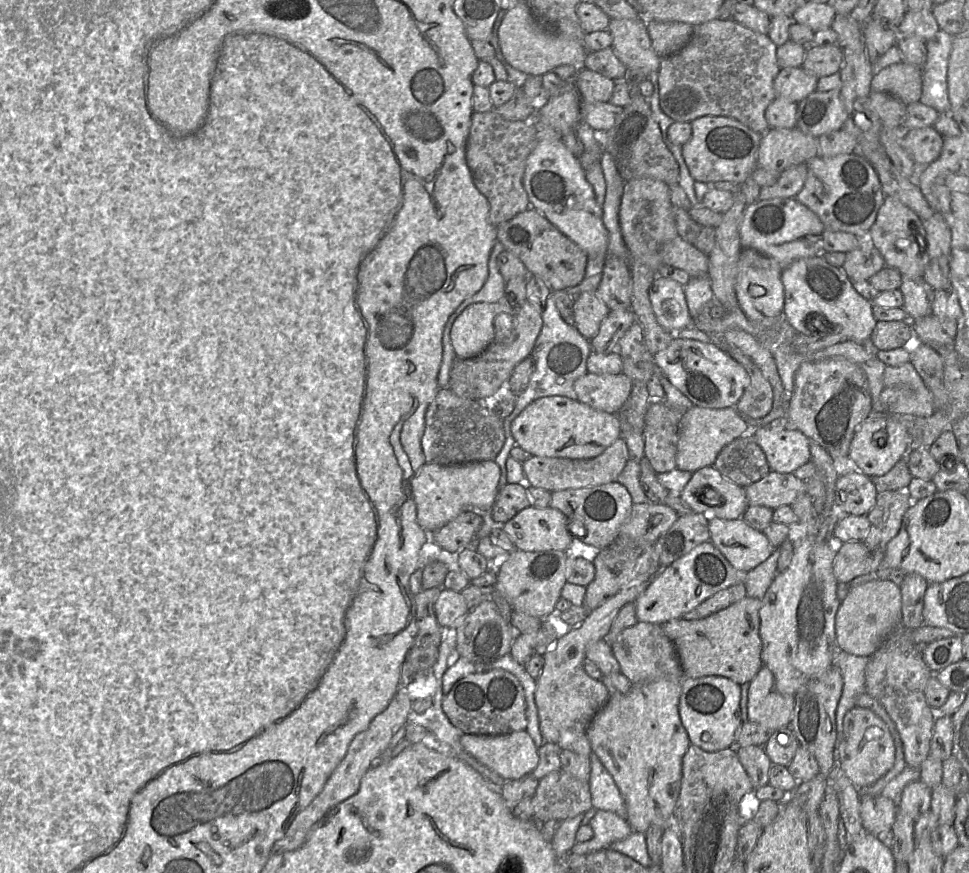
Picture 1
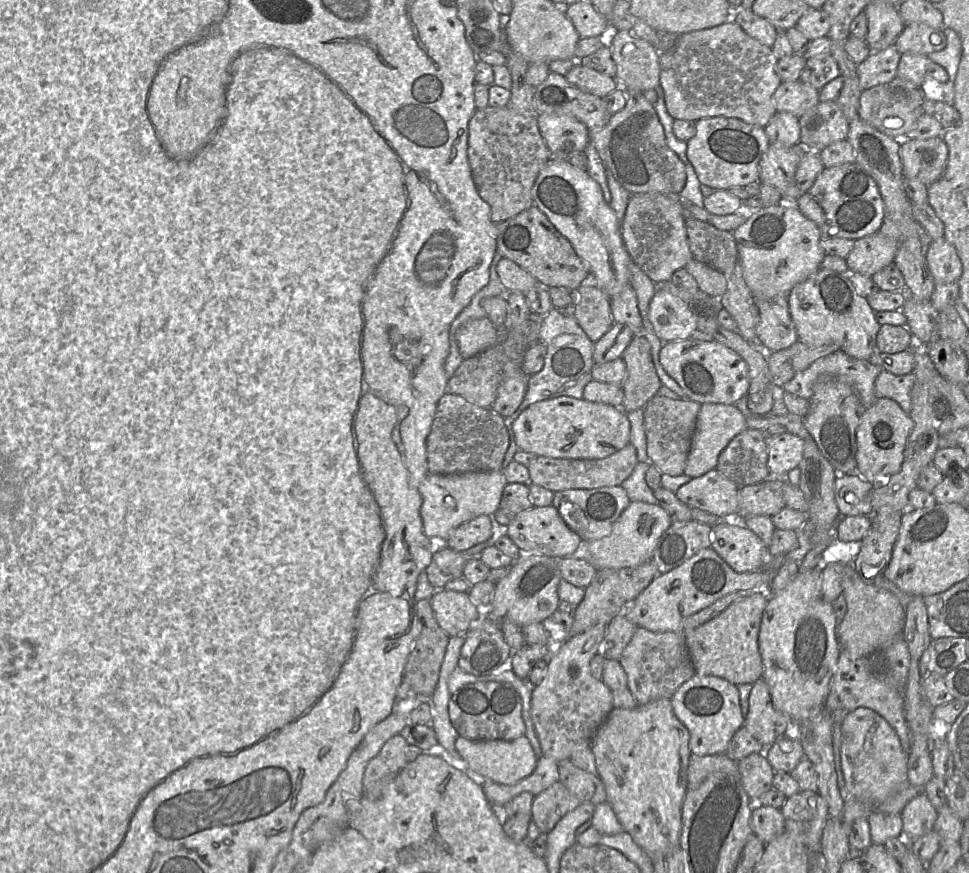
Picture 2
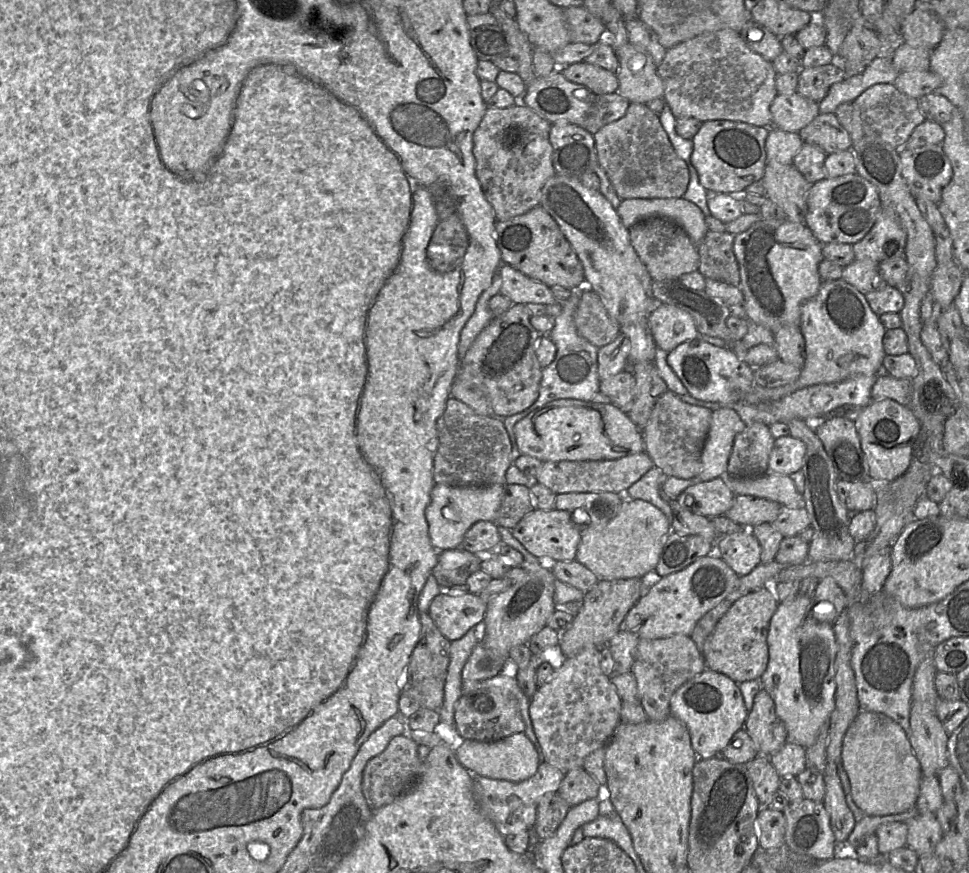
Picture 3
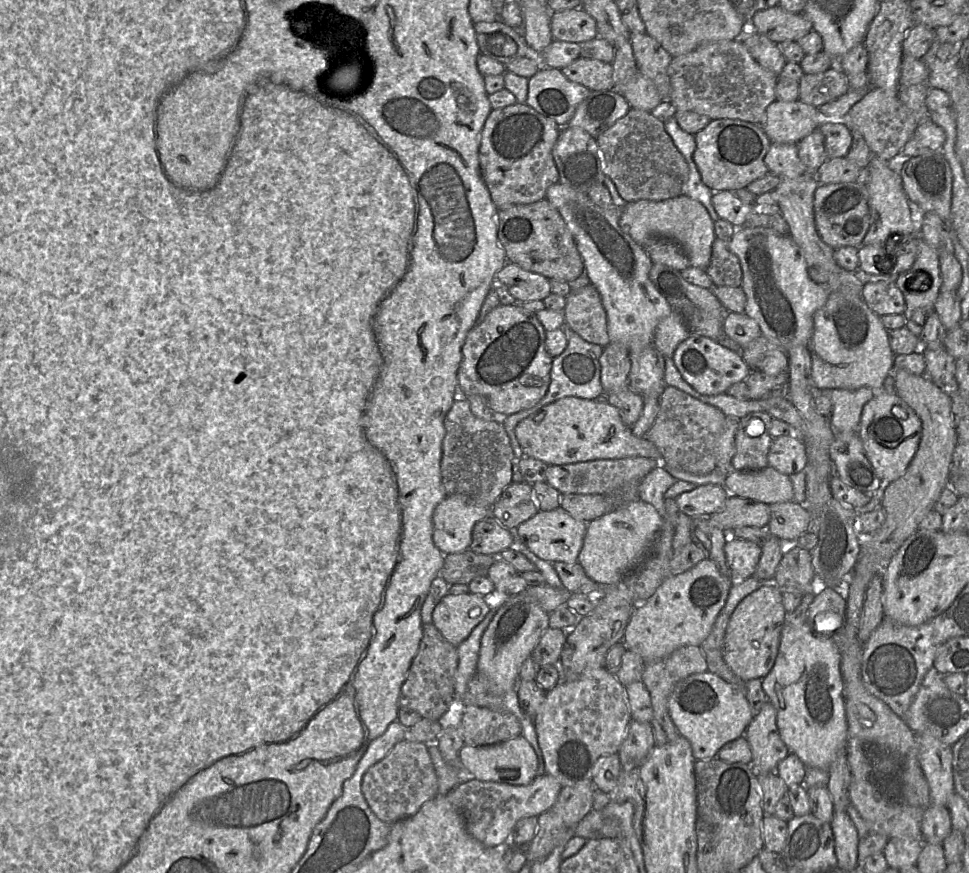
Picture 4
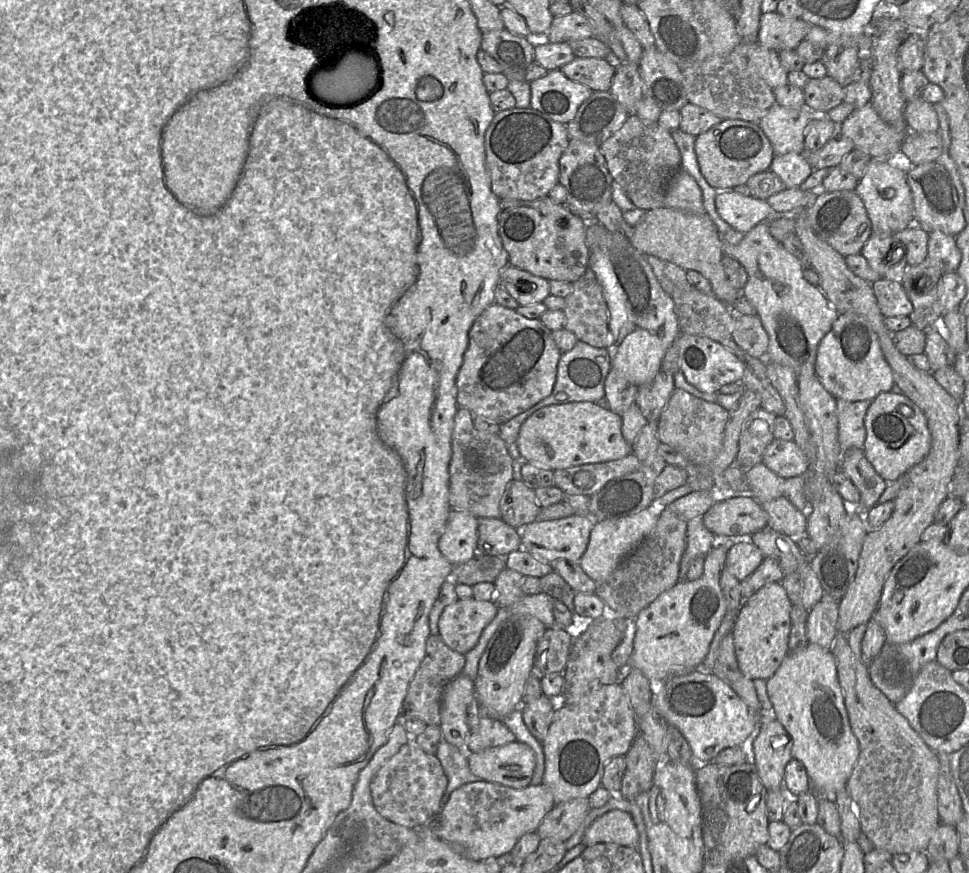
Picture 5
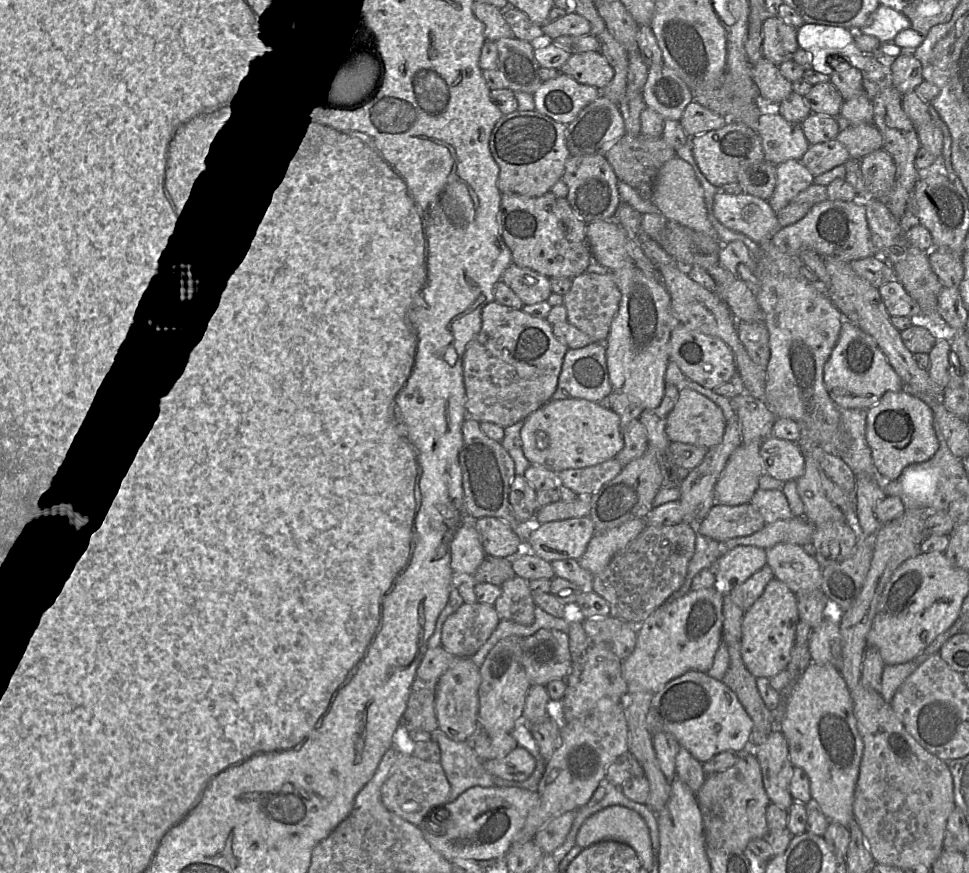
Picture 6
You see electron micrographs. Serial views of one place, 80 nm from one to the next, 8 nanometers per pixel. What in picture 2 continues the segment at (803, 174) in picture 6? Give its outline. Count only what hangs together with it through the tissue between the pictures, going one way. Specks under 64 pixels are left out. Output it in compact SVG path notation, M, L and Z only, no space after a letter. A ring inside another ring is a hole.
M776 111L765 127L765 132L769 143L777 147L800 144L799 118L791 113Z

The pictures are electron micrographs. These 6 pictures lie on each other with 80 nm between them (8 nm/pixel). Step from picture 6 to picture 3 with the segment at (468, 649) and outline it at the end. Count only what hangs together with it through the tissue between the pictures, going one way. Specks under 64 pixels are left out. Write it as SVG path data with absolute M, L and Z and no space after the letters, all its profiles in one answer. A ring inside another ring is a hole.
M443 590L431 602L429 614L444 637L450 642L462 638L471 628L483 624L487 608L478 594L466 592L463 594L450 594Z

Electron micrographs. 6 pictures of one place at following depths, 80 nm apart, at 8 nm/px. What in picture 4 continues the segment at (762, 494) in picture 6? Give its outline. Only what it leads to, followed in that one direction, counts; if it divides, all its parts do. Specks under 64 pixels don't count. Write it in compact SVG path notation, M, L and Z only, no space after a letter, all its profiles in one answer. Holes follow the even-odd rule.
M794 501L771 504L767 525L772 536L785 543L794 543L803 533L809 532L810 513Z

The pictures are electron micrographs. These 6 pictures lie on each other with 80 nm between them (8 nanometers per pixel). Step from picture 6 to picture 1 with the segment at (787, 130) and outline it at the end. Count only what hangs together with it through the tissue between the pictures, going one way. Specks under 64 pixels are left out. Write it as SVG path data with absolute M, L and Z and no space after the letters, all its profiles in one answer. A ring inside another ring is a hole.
M801 67L782 68L774 82L775 97L799 103L817 90L818 78Z

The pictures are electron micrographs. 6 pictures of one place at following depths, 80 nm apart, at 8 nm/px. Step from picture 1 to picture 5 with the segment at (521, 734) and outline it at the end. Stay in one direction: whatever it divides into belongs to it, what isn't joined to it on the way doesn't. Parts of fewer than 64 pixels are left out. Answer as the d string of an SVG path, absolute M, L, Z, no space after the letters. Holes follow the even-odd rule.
M517 740L480 752L468 752L471 772L480 780L524 788L530 785L535 768L535 754Z

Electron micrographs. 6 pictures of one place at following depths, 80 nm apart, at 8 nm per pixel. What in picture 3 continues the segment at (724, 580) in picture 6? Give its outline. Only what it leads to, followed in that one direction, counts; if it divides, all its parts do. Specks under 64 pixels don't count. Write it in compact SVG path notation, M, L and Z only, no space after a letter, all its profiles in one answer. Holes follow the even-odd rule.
M749 529L719 535L714 551L739 577L748 575L760 564L761 547Z

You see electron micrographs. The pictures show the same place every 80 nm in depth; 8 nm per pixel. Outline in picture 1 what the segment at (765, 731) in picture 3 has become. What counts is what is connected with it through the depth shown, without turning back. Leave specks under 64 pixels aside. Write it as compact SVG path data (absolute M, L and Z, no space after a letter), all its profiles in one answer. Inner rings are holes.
M763 665L748 691L748 721L773 733L789 727L793 716L794 696L779 693L772 672Z

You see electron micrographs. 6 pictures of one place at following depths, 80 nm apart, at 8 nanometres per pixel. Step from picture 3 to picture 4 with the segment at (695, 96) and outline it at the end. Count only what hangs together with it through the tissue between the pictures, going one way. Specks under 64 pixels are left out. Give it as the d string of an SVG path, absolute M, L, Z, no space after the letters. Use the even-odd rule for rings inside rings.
M740 39L700 45L695 50L673 57L668 74L670 103L677 111L693 111L711 120L739 119L761 124L768 106L776 100L778 76L763 68Z

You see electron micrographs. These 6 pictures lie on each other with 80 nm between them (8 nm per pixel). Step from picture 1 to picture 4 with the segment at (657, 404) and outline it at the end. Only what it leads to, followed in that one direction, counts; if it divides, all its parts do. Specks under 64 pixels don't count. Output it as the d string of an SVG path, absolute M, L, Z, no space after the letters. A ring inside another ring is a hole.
M666 386L655 421L644 438L656 446L661 454L660 463L665 468L679 469L695 475L708 474L716 466L716 442L726 417L718 408L703 403L676 387Z

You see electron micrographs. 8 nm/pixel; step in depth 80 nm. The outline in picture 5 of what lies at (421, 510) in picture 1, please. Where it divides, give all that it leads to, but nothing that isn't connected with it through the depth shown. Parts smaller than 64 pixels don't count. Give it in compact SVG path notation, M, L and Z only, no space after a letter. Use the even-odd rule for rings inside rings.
M451 510L438 547L452 565L465 563L477 553L477 527L478 518L474 515Z

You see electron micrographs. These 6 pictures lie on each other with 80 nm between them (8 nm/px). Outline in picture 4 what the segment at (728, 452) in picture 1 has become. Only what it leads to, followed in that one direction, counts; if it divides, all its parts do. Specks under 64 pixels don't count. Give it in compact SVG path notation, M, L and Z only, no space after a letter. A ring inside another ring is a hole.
M752 412L743 417L735 436L735 453L731 459L731 469L754 471L768 466L767 456L774 438L770 435L772 417L767 412Z

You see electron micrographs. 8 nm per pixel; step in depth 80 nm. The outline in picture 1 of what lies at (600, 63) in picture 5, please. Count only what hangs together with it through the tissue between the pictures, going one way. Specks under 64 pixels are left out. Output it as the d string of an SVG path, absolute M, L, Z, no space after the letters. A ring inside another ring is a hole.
M585 68L578 69L574 77L574 84L581 100L588 103L609 102L615 82L613 79Z

